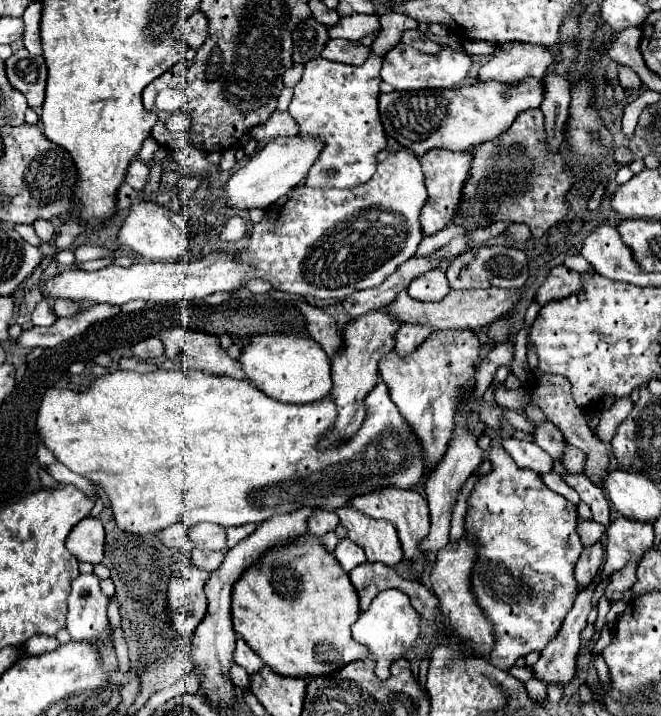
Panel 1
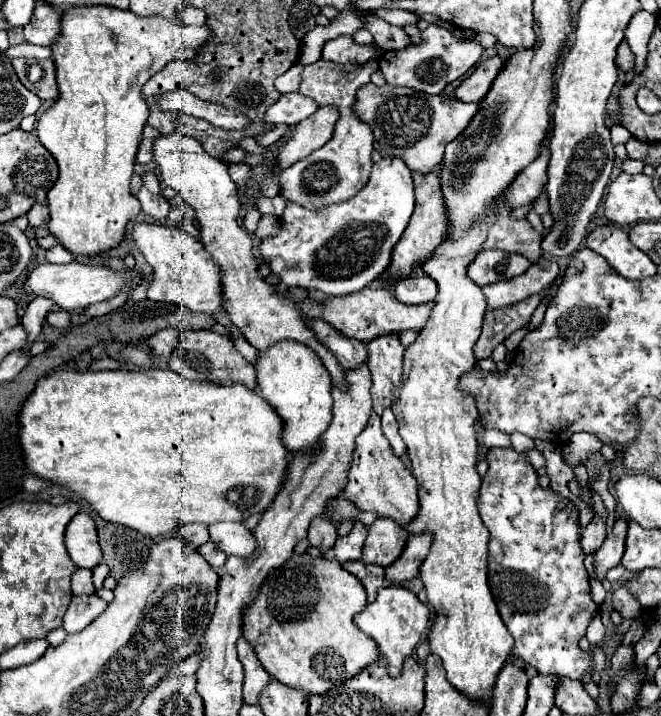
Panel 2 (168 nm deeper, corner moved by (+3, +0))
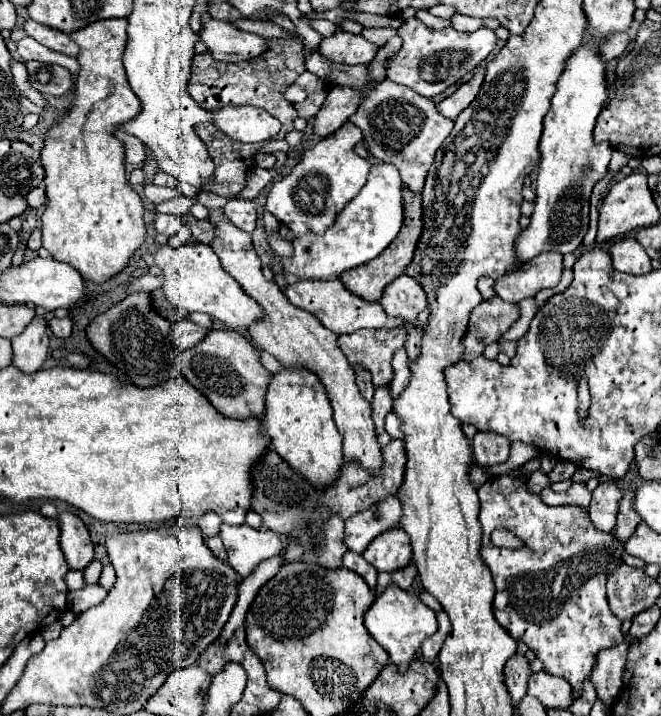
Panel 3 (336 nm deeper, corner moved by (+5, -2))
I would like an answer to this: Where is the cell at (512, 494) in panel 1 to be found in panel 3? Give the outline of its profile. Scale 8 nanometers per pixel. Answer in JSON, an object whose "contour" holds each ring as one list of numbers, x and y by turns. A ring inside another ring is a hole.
{"contour":[[512,471,508,475,488,479,480,489,480,523,482,523,482,549,480,557,492,573,496,595,494,595,494,617,496,621,516,639,524,641,536,657,544,663,544,671,550,675,560,675,572,685,574,699,582,697,584,681,590,677,596,655,602,649,610,649,624,641,622,621,610,611,606,601,606,577,622,565,624,543,616,539,614,533,598,531,590,517,588,509,576,505,550,507,540,495,530,493,526,479,516,477],[498,527,514,531,522,541,524,549,504,549,494,547,490,533]]}

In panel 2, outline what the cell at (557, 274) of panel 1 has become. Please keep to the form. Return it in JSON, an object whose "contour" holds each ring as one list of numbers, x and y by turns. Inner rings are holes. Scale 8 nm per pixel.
{"contour":[[546,291,532,295,516,305,508,305,504,309,496,309,492,313,486,313,484,325,482,325,482,335,476,341,476,349,474,349,476,359,488,359,492,355,494,347,500,345,510,333,528,325,532,313,536,311,536,307,544,299,544,295,546,295]]}

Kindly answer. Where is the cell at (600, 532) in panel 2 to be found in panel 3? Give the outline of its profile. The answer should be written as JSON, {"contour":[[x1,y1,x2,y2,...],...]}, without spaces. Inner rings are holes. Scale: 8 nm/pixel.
{"contour":[[598,483,598,487,592,491,592,501,588,507,590,519,600,531,612,531,616,527,616,515,618,515,618,505,622,499,622,491,618,489,616,483]]}

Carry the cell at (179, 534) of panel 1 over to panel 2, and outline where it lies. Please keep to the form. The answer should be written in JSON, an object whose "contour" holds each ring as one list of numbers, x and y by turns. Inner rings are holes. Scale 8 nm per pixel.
{"contour":[[192,523,192,525,180,525,178,527,178,535,188,543,188,545,192,545,192,547,200,547,200,545,204,545,210,537,208,537,208,527,204,527,204,525,196,525,196,523]]}

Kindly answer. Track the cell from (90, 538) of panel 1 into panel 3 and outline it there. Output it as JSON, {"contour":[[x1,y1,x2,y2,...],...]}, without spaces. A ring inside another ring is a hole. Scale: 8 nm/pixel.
{"contour":[[60,513,60,549,70,569,82,571,94,559,94,545,82,519,74,513]]}

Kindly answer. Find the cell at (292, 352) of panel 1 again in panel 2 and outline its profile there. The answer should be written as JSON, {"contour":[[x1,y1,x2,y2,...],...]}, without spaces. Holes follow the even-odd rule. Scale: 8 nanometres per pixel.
{"contour":[[278,341,272,347,268,347,266,351,258,351,258,359,254,361,254,369,256,369,256,377,258,377,258,391,260,395,274,407,274,411,282,417,284,421,284,445,296,453,298,449,308,449,308,445,312,445,312,441,316,441,316,437,320,437,320,433,324,433,324,429,328,429,328,421,332,419,332,377,326,371,326,367,322,365,320,357,306,345,298,343,298,341]]}

